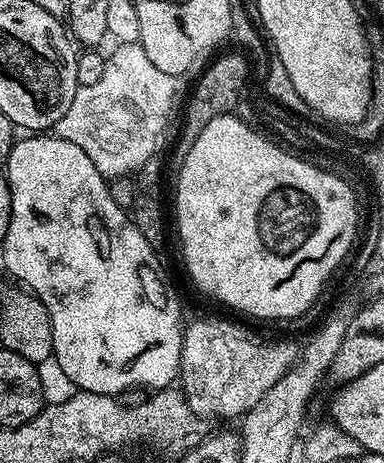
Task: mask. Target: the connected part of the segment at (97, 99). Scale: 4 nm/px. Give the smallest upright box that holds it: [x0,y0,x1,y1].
[52,43,178,181]

